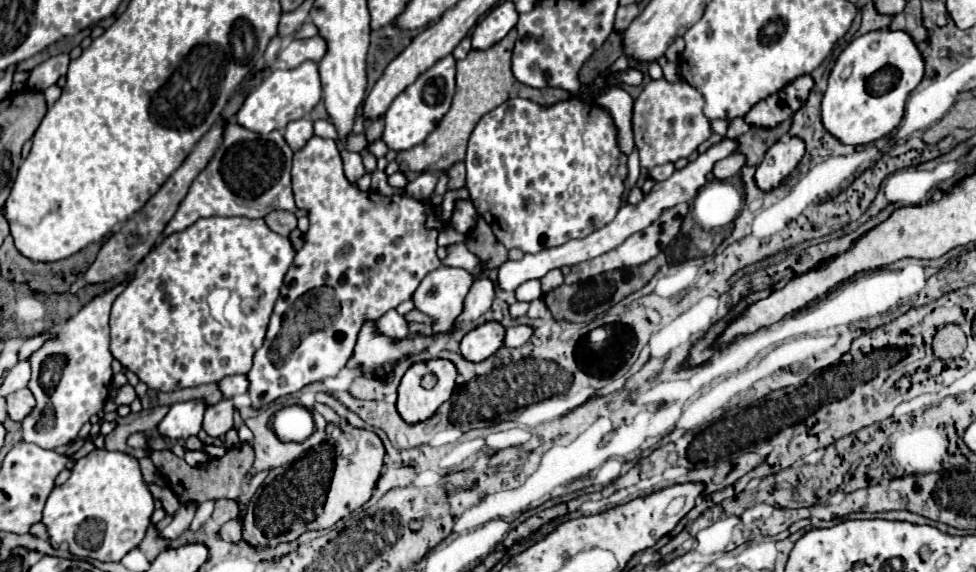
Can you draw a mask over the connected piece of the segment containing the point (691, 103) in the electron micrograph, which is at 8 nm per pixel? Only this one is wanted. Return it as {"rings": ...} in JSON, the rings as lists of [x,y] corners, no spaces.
{"rings":[[[664,78],[650,80],[642,94],[634,102],[632,130],[634,142],[640,154],[642,168],[654,168],[658,164],[676,162],[678,158],[688,158],[704,140],[710,138],[710,120],[702,112],[704,96],[688,86],[688,82],[668,82]]]}

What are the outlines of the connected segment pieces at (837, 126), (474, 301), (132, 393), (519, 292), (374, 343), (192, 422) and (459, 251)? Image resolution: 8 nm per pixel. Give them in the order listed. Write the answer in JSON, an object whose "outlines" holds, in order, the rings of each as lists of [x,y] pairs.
{"outlines":[[[[890,28],[872,30],[868,34],[854,38],[838,56],[838,60],[830,72],[830,78],[828,78],[828,88],[822,98],[824,128],[832,136],[836,136],[840,142],[852,144],[852,146],[868,144],[868,142],[874,142],[874,140],[886,136],[902,120],[904,102],[906,102],[908,94],[922,82],[924,68],[926,68],[926,64],[924,64],[922,52],[918,50],[912,36],[904,30],[890,30]]],[[[488,276],[478,278],[464,300],[464,312],[456,320],[456,328],[460,328],[464,320],[476,320],[484,312],[488,312],[488,308],[494,302],[494,294],[496,294],[496,282],[492,282]]],[[[126,384],[126,386],[120,388],[120,392],[118,392],[118,396],[114,398],[114,402],[116,402],[116,404],[130,404],[134,398],[136,398],[136,390],[134,390],[134,386]]],[[[526,280],[522,282],[518,288],[516,288],[516,298],[518,300],[526,300],[526,302],[532,302],[536,298],[542,296],[542,290],[540,290],[540,280]]],[[[366,322],[360,330],[358,344],[354,348],[354,356],[348,360],[350,368],[364,366],[368,372],[374,370],[390,370],[400,358],[410,356],[414,352],[422,352],[432,338],[418,336],[418,338],[406,338],[398,344],[392,344],[386,336],[380,336],[376,332],[374,322]]],[[[188,400],[188,402],[178,402],[170,408],[166,418],[157,426],[157,431],[172,442],[178,438],[188,438],[200,432],[202,428],[202,416],[206,412],[206,402],[204,400]]],[[[454,244],[448,246],[448,256],[444,260],[446,266],[458,266],[468,270],[470,274],[482,274],[484,270],[484,262],[480,262],[480,258],[476,258],[476,254],[468,252],[466,244]]]]}

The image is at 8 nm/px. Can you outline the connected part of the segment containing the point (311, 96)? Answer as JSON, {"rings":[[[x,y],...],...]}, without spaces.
{"rings":[[[304,62],[294,70],[274,70],[262,78],[262,82],[244,98],[242,108],[236,112],[236,122],[256,134],[268,134],[272,130],[286,128],[288,122],[304,118],[322,96],[322,84],[316,62]]]}

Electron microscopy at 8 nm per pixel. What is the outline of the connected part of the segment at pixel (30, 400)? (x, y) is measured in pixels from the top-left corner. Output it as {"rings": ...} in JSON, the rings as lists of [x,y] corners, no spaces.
{"rings":[[[22,388],[22,390],[16,390],[14,394],[8,394],[6,396],[6,412],[12,420],[16,422],[22,422],[24,416],[28,416],[34,408],[34,396],[28,388]]]}

